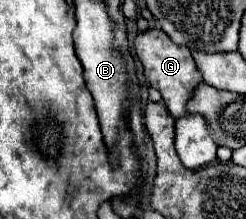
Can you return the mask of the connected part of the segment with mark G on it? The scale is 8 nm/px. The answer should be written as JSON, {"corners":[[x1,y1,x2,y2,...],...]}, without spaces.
{"corners":[[151,28,147,32,137,34,135,52,137,52,137,56,139,56,141,64,143,64,147,82,161,92,163,102,165,102,167,110,171,112,171,116,173,118,187,116,187,102,189,102,193,90,197,88,197,84,203,82,195,62,191,58,189,48,181,46,181,44,175,44,171,38,167,38,167,34,163,34,163,30]]}

